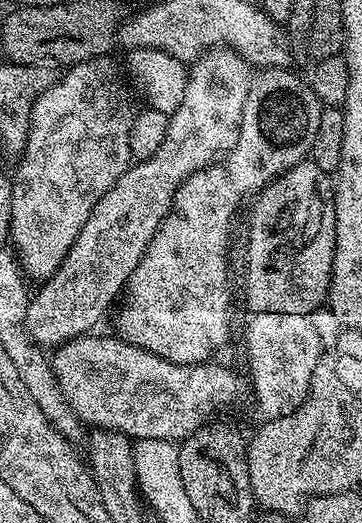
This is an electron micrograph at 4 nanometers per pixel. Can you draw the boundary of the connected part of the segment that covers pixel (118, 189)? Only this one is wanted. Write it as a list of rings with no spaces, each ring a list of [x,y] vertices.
[[[210,48],[203,56],[198,56],[190,65],[185,86],[185,98],[181,98],[181,106],[167,121],[165,142],[157,149],[157,154],[148,160],[132,163],[121,178],[93,206],[93,214],[81,226],[81,234],[73,242],[69,254],[61,262],[61,266],[52,276],[42,281],[39,293],[30,297],[28,306],[27,328],[31,339],[47,350],[54,350],[59,345],[75,336],[86,336],[91,328],[107,312],[111,303],[124,291],[127,279],[133,274],[137,262],[145,254],[153,234],[161,226],[163,219],[171,213],[171,203],[177,191],[185,181],[197,170],[208,168],[231,151],[239,137],[239,127],[243,121],[243,111],[253,96],[253,68],[241,54],[231,48]]]

